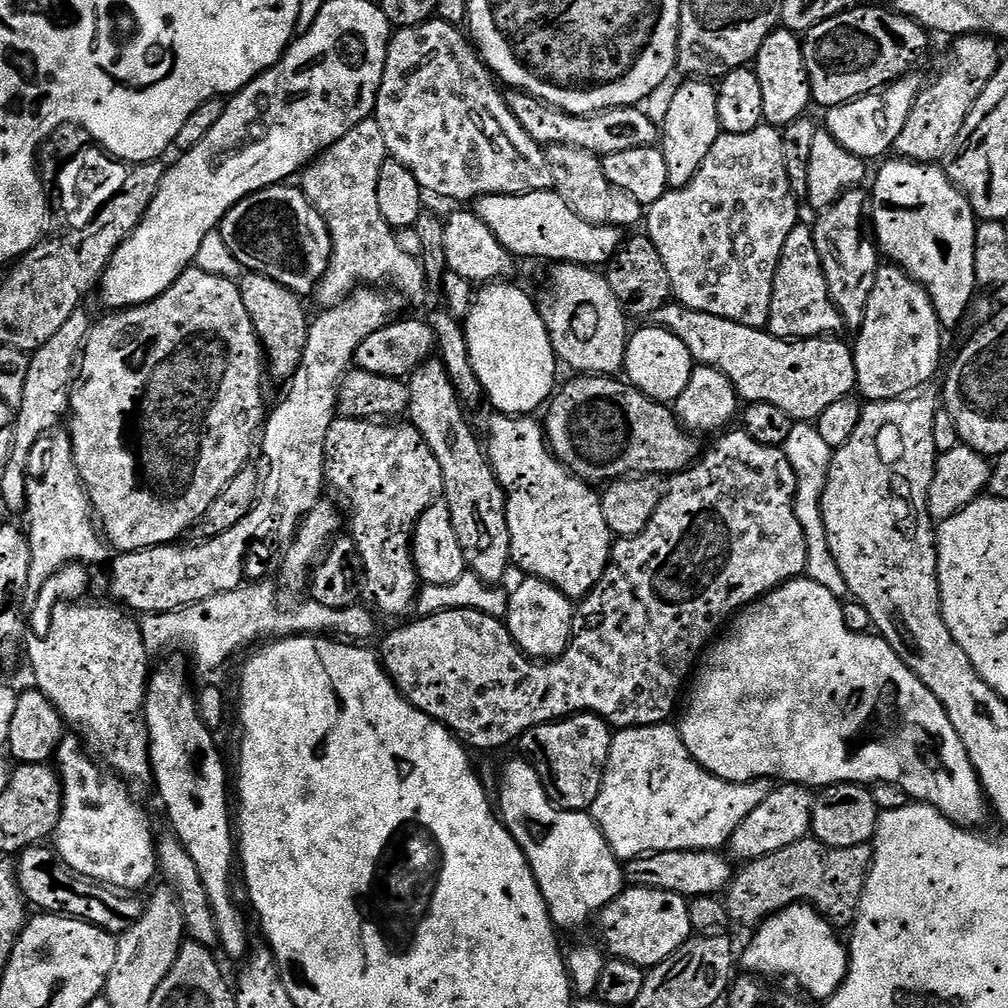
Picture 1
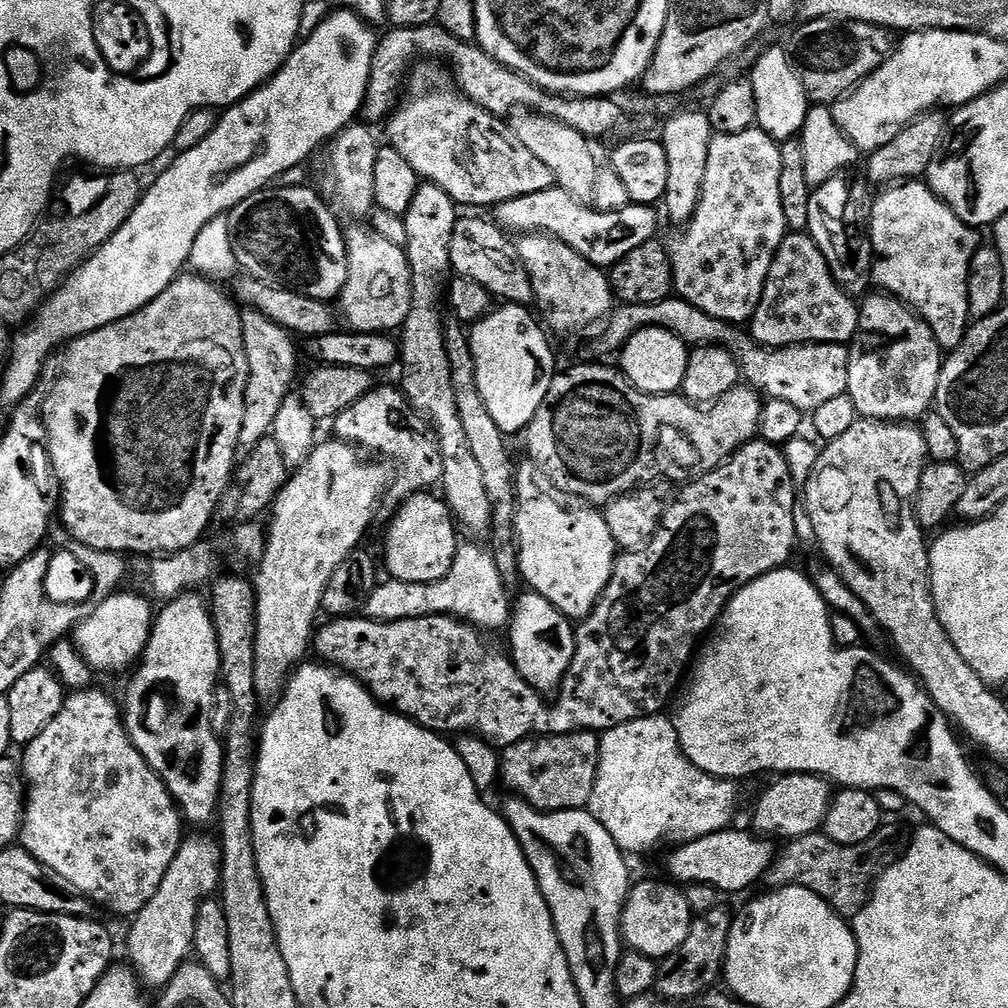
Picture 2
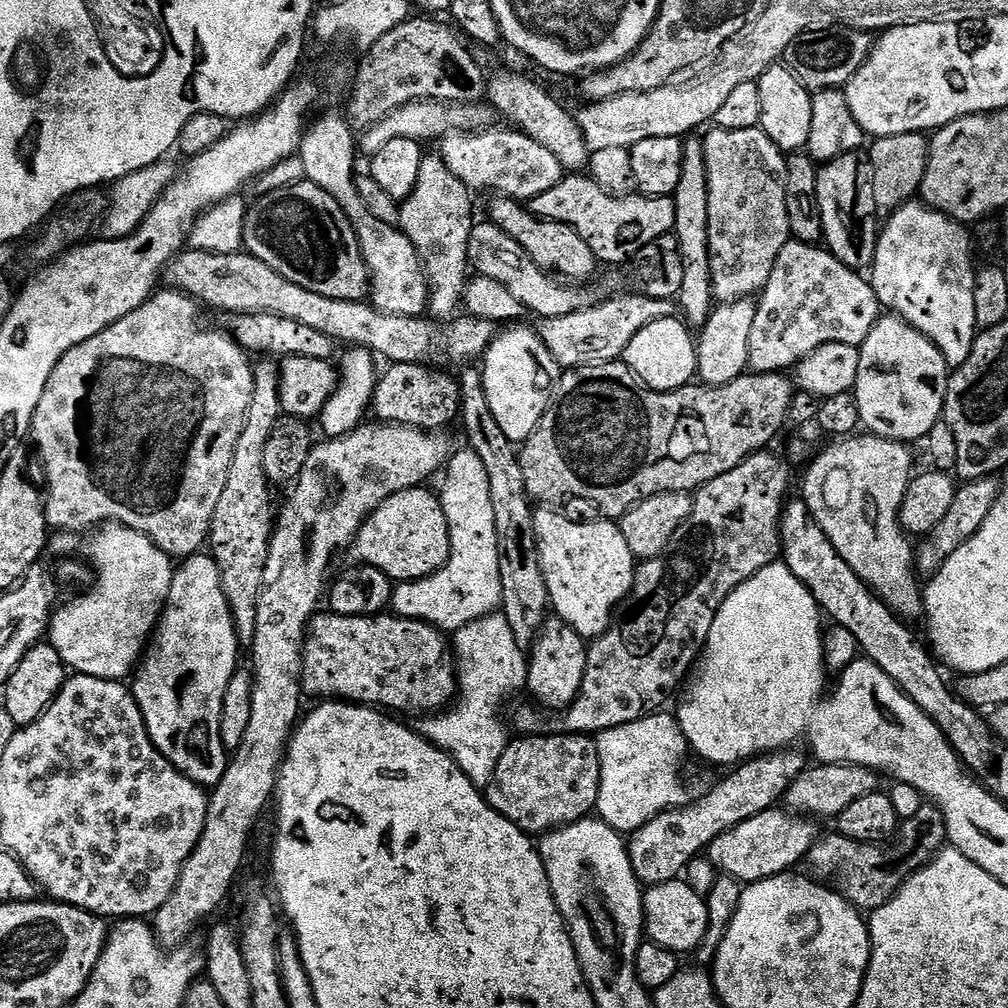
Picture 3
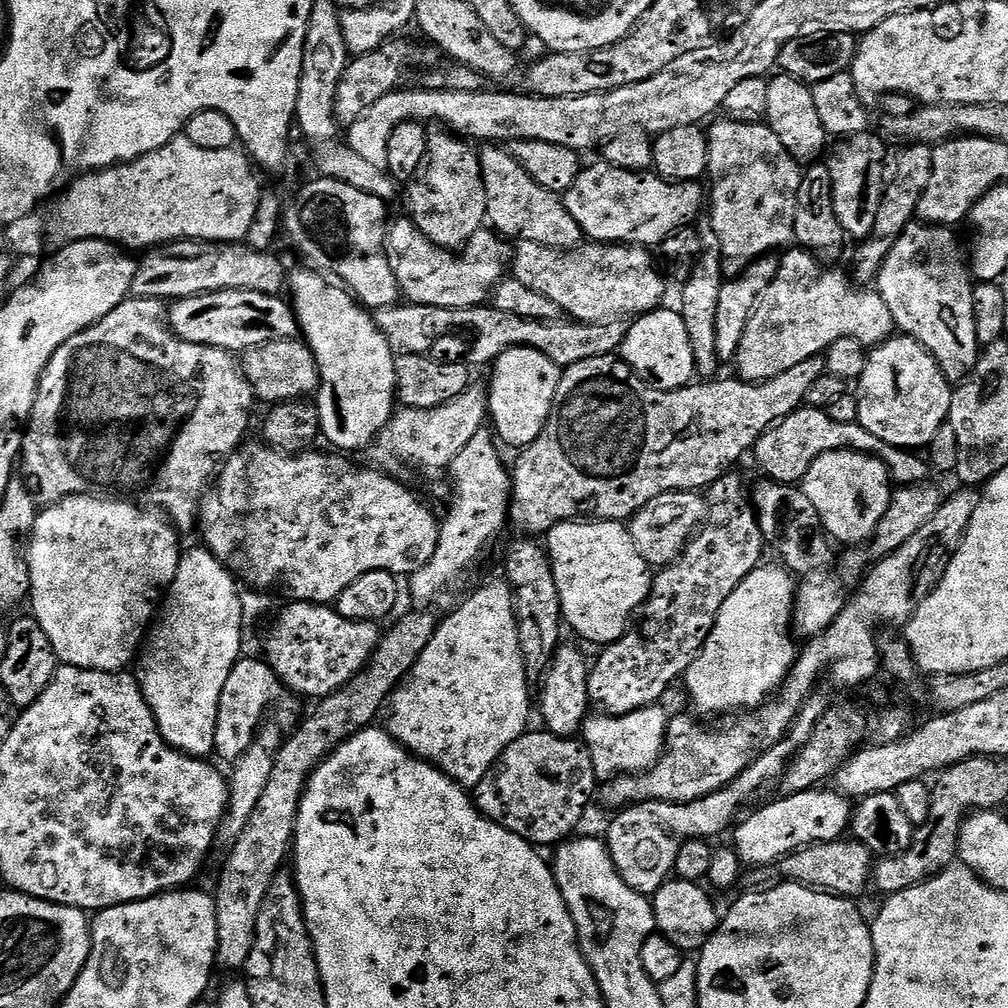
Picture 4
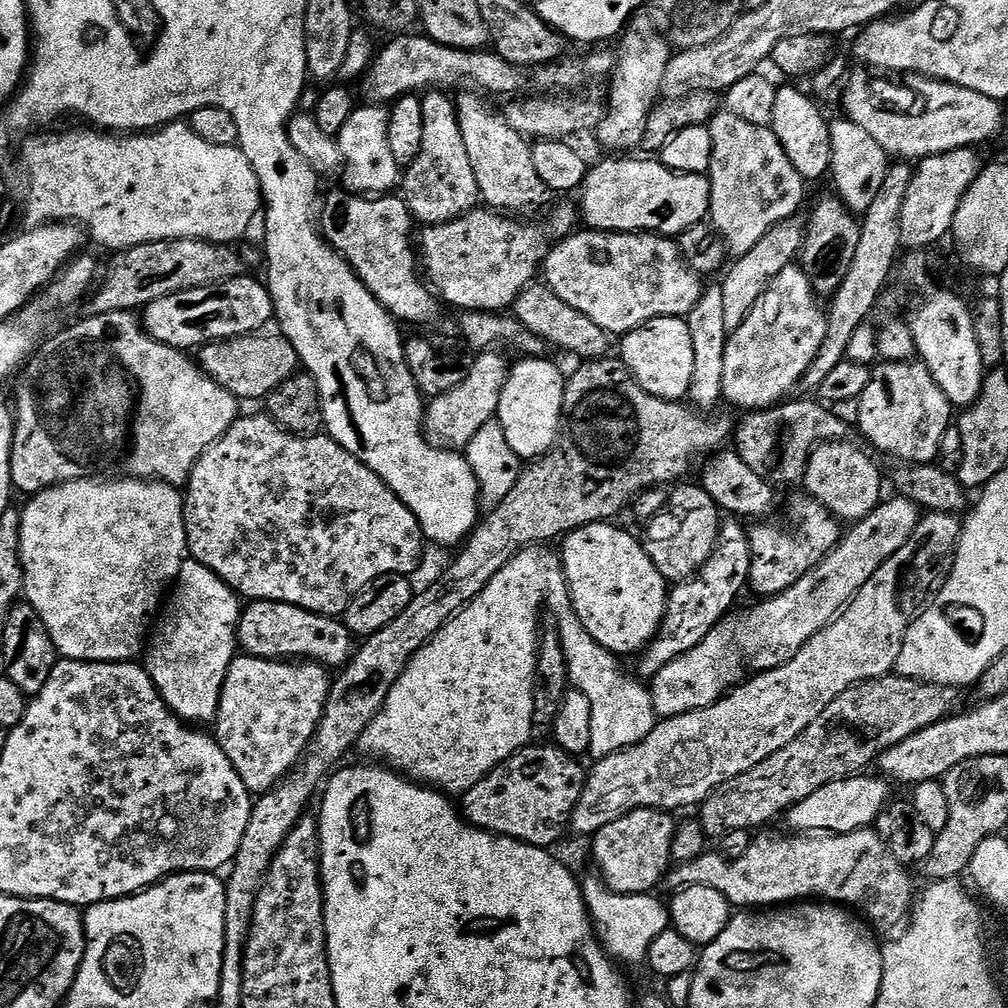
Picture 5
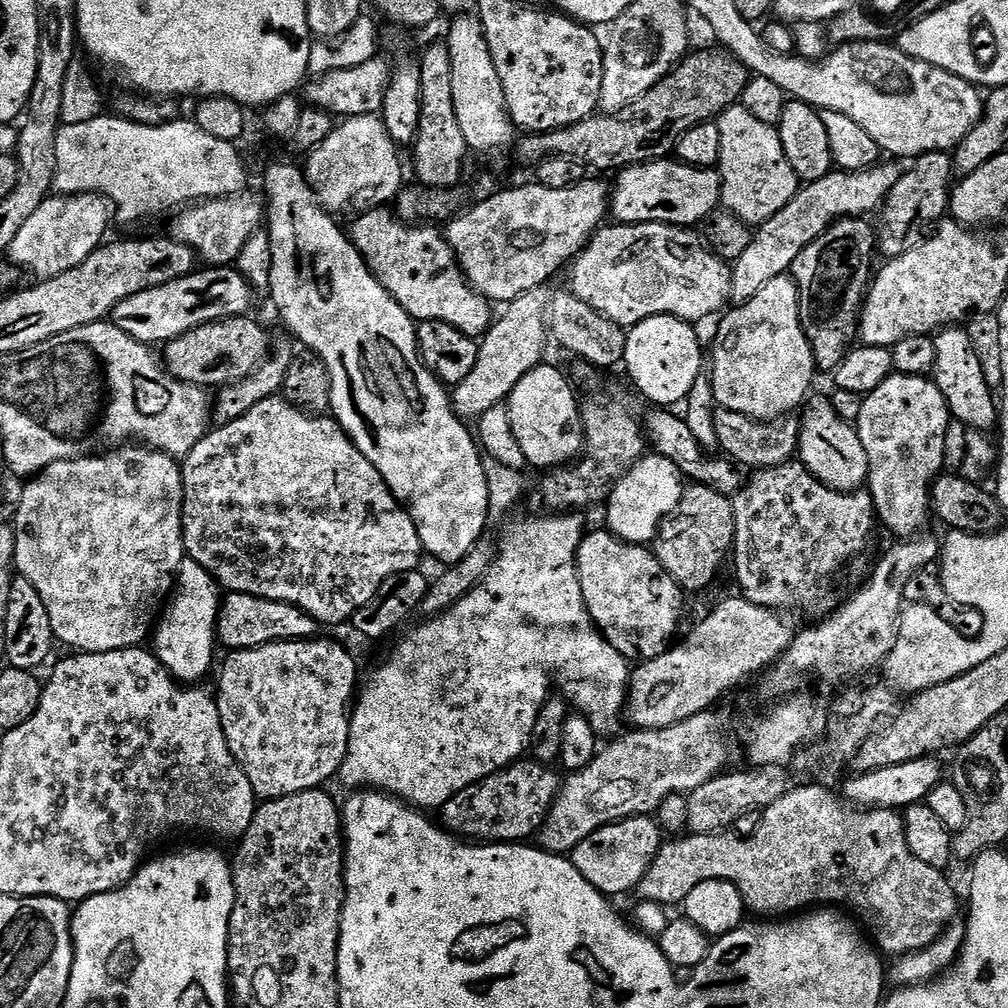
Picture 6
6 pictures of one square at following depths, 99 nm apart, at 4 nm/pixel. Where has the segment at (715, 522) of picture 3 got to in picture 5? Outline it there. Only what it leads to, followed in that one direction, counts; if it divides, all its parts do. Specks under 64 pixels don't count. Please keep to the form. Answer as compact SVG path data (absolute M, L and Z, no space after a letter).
M724 518L720 522L720 533L712 553L701 568L698 568L689 580L682 580L671 585L668 605L664 610L664 620L660 623L652 641L639 653L640 672L644 678L655 676L662 666L674 662L682 654L694 650L710 630L729 612L737 607L736 599L740 591L748 584L750 574L750 542L748 528L739 519Z

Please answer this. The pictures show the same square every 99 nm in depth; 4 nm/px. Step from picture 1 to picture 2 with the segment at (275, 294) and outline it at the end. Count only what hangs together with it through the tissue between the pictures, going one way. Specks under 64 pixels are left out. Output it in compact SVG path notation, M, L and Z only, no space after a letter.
M249 307L243 313L242 332L248 362L248 386L246 388L246 414L242 422L240 452L252 453L266 437L273 435L272 427L278 418L278 410L289 399L296 371L300 368L300 352L296 349L297 337L280 322L261 312L259 308Z

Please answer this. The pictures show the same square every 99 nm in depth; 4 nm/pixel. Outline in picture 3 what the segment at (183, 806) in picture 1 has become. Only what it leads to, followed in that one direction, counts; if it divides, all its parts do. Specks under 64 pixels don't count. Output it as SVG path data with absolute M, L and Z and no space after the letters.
M197 554L189 556L183 561L184 564L175 569L172 573L172 585L170 586L170 594L168 601L164 604L164 614L160 617L159 624L156 625L156 631L150 637L150 643L134 672L134 681L131 685L132 695L136 697L138 706L142 710L142 718L146 722L146 730L152 739L152 745L169 760L170 763L181 772L186 778L190 778L195 784L203 786L205 789L211 790L215 788L218 781L222 778L222 774L228 768L230 759L229 753L222 742L222 734L220 733L220 715L222 714L222 702L226 694L226 686L230 682L230 678L238 670L236 664L236 655L242 651L240 639L236 636L236 623L232 617L230 610L230 602L226 598L226 590L222 584L222 574L216 565L216 559L211 554Z

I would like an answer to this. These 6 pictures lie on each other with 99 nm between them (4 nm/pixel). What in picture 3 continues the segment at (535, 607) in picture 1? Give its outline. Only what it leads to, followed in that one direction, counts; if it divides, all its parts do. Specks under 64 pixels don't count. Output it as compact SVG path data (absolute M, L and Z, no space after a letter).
M549 618L545 620L544 625L540 628L540 632L536 636L530 649L528 661L528 682L527 691L532 691L532 696L537 705L541 709L560 708L556 710L567 710L574 702L574 698L578 698L578 690L582 686L582 678L586 674L586 658L588 657L588 644L584 637L578 635L566 621L559 618Z

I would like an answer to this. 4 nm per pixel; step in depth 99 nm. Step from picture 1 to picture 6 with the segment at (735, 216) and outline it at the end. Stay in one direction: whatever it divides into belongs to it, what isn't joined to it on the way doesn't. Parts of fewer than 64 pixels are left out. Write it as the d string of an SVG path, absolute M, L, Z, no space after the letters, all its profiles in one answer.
M733 106L718 120L718 134L722 134L722 204L725 209L745 222L763 222L773 212L782 210L798 191L794 170L780 148L779 131L764 124L750 110Z

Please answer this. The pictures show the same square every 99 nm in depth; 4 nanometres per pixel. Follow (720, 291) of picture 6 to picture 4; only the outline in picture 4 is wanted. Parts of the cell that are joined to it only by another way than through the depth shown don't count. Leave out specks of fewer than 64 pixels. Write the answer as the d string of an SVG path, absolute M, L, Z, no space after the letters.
M521 240L515 245L516 257L511 257L510 272L515 280L530 286L530 290L538 290L538 294L546 294L550 302L560 308L565 317L581 324L607 324L620 322L627 318L643 316L645 312L655 312L665 303L665 277L656 273L656 264L647 247L629 246L626 244L602 244L599 242L584 242L579 248L561 250L547 248L538 242Z

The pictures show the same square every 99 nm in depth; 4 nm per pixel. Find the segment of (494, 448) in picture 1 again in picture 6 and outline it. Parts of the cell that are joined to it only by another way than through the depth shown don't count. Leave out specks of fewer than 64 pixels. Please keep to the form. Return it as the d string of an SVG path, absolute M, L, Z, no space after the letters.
M607 530L589 531L578 546L576 569L592 621L625 660L653 660L672 647L680 628L680 607L684 600L680 597L680 585L666 574L655 551L628 544Z

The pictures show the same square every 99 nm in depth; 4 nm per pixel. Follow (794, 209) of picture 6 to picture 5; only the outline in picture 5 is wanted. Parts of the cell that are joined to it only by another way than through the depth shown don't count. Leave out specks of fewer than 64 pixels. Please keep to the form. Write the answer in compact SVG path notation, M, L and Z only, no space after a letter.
M793 218L780 221L778 226L774 226L765 234L762 242L758 242L754 246L754 250L743 253L737 259L740 261L732 269L729 267L723 273L725 276L720 288L723 295L725 326L728 330L742 326L742 322L748 317L750 310L754 310L754 302L758 302L758 298L762 298L762 294L768 289L771 280L799 257L805 231L806 224L803 219Z

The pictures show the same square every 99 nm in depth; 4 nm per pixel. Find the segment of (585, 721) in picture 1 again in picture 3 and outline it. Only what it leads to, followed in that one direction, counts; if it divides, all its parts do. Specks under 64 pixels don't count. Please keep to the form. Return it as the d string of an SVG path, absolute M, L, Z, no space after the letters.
M565 734L562 736L525 736L516 738L508 745L508 749L502 754L502 758L498 762L498 766L494 770L494 774L490 778L490 782L486 786L486 799L488 805L495 812L502 814L510 822L514 822L514 826L518 826L523 832L529 834L543 834L553 831L557 828L564 827L565 824L572 824L576 820L585 819L595 809L596 799L600 796L600 759L598 758L598 746L595 739L588 734Z

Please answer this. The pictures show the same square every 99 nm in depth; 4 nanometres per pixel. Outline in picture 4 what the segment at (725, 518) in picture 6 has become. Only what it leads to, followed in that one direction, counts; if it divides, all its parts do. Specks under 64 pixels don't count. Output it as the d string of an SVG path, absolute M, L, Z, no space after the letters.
M699 491L662 494L638 509L632 517L630 531L634 538L634 546L638 546L638 554L642 554L642 558L646 558L646 562L653 569L667 568L679 556L683 556L688 541L705 523L707 515L708 505Z

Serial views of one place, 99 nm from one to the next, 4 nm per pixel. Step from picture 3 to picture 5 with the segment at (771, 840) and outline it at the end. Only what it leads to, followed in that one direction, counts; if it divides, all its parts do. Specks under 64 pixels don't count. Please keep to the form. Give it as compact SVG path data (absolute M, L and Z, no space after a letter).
M857 774L844 780L835 780L810 794L810 798L802 798L786 813L786 821L796 834L831 834L833 832L856 832L860 828L875 825L878 815L890 799L887 779L879 775Z

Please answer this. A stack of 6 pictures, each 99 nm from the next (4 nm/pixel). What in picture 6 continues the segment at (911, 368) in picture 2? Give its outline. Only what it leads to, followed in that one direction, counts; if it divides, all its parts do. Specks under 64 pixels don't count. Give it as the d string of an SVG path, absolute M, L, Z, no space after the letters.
M893 374L887 376L882 382L882 386L878 386L867 396L863 397L864 405L862 406L862 414L855 422L855 429L860 434L862 442L862 450L866 450L866 458L868 459L868 479L866 481L866 491L872 495L872 507L874 516L877 521L880 520L896 535L896 538L911 538L921 535L925 531L924 528L930 521L930 509L932 506L932 484L936 481L936 477L941 475L944 468L944 443L946 442L946 430L950 423L948 415L948 407L946 406L946 398L942 398L942 394L938 390L938 386L927 375L923 376L901 376Z

